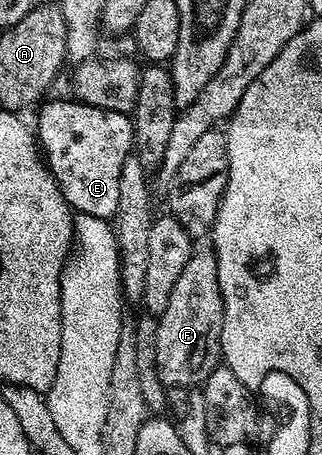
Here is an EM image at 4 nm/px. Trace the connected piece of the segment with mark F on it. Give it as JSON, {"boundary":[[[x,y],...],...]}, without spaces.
{"boundary":[[[196,250],[188,258],[168,306],[157,317],[156,364],[159,378],[170,388],[189,389],[205,382],[222,360],[222,314],[225,312],[218,281],[218,259],[213,251]]]}

